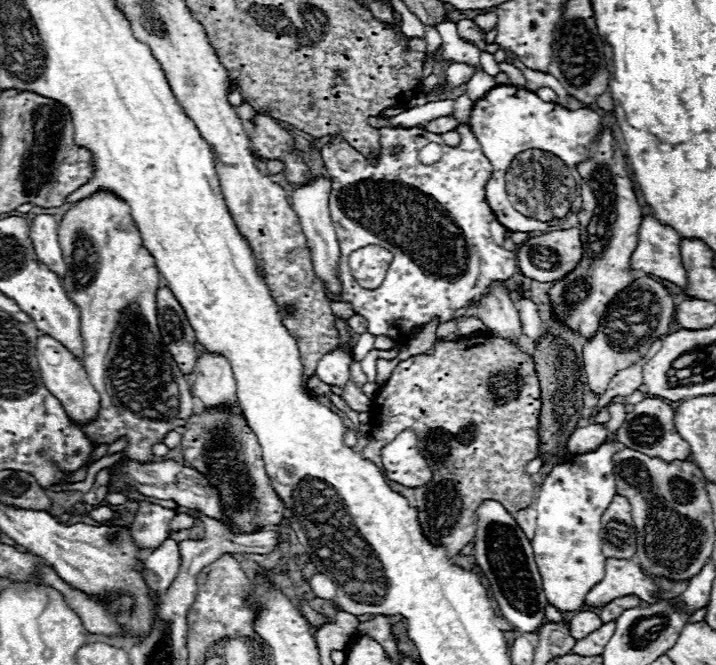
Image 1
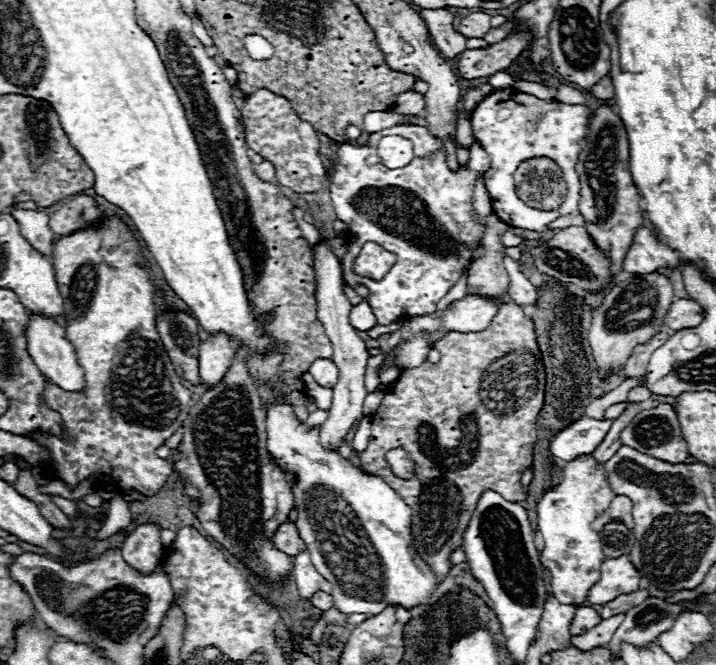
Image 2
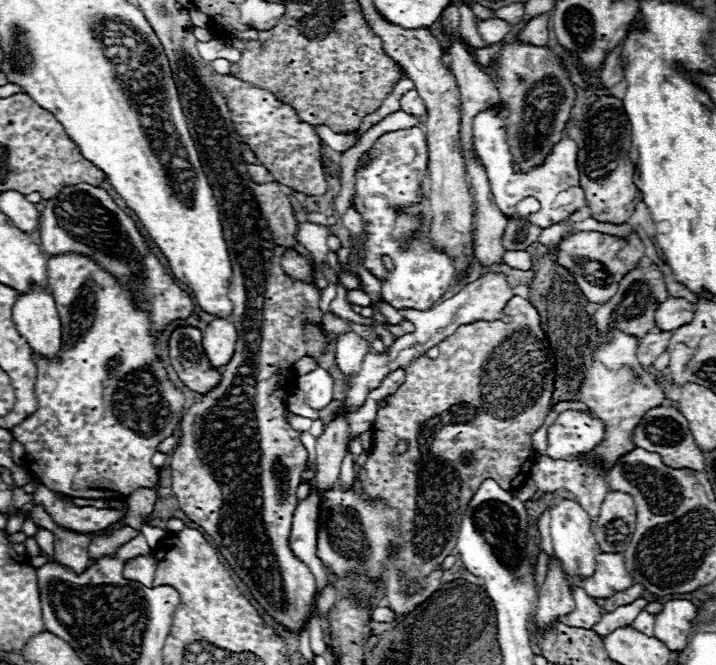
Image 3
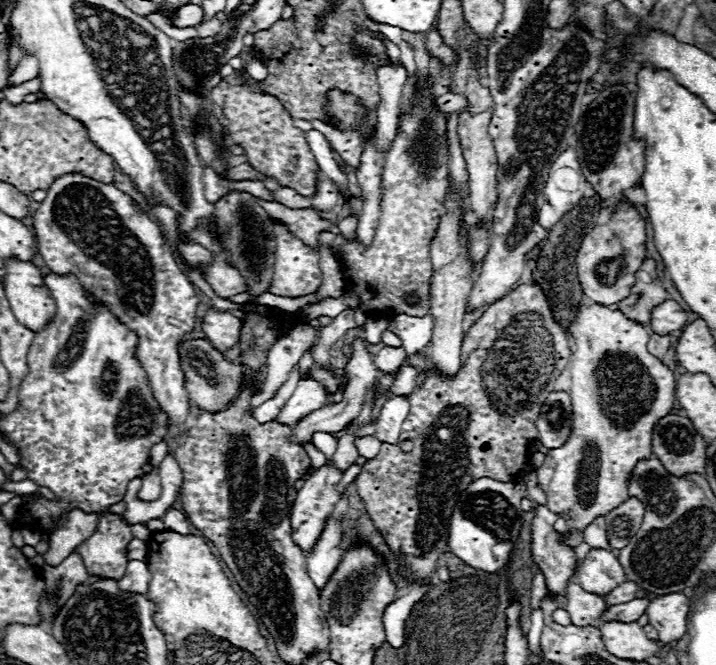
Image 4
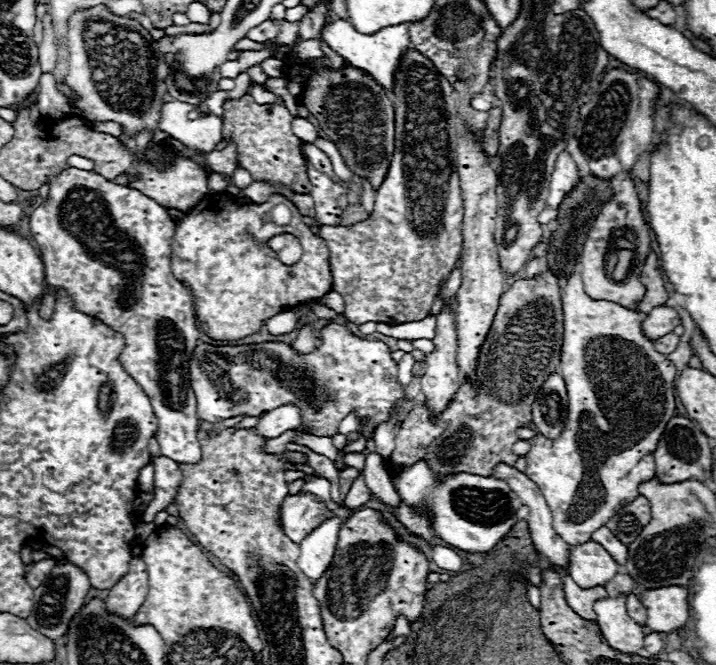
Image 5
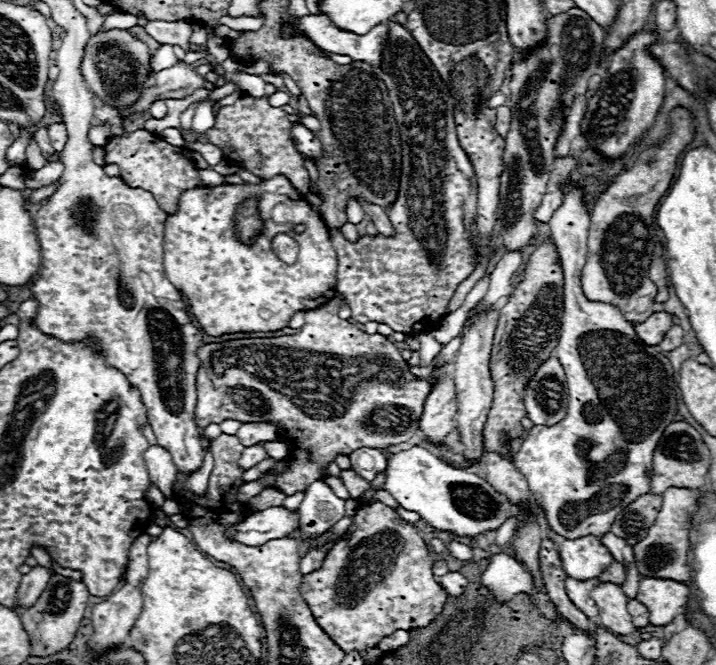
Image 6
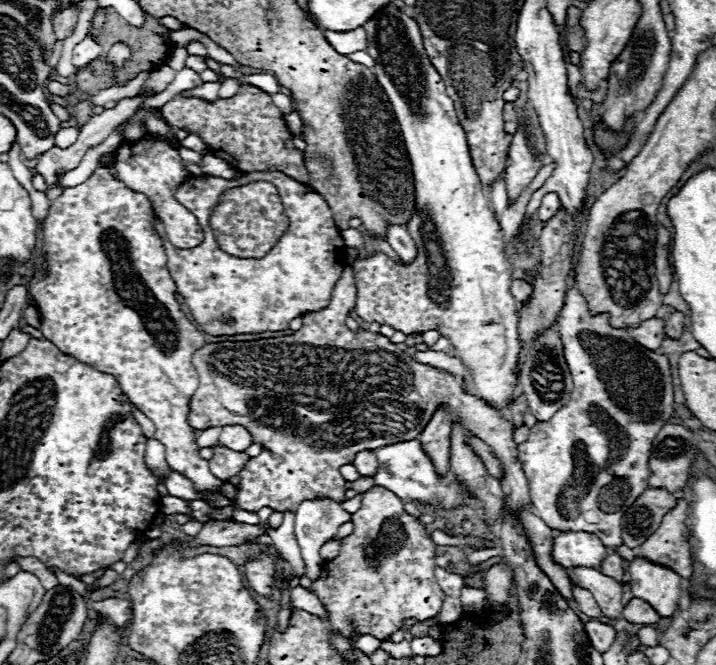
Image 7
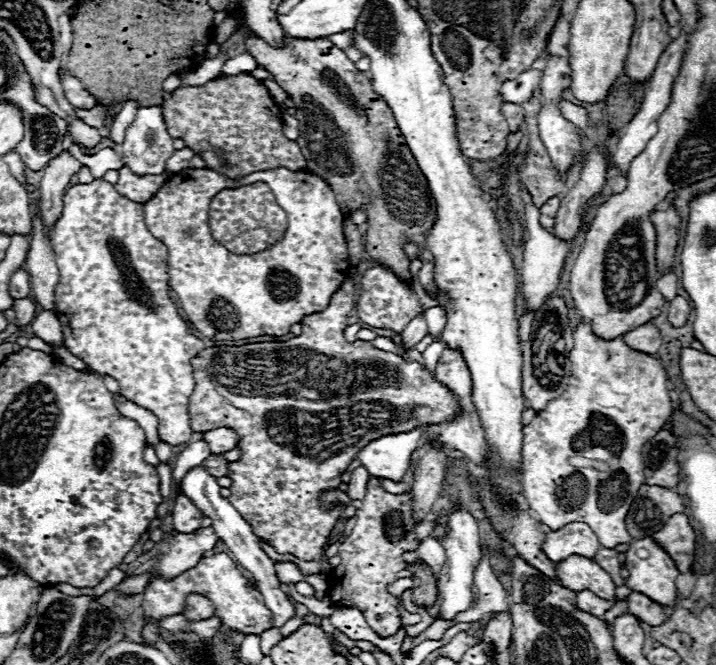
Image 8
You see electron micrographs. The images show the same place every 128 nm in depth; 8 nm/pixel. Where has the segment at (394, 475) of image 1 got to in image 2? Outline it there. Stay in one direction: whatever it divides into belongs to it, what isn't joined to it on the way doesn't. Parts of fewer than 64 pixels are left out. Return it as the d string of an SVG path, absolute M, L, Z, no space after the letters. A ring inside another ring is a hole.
M392 448L392 450L386 454L386 460L388 460L390 470L392 470L398 478L410 480L410 478L414 476L414 462L412 462L410 454L408 454L404 448Z

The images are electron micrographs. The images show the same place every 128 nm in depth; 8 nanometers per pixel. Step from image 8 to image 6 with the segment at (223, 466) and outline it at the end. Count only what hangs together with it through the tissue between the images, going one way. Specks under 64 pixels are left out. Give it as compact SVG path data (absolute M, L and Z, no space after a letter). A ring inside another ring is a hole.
M254 444L254 446L248 446L244 452L242 452L242 456L240 456L240 466L242 468L252 468L254 464L258 464L258 462L262 462L262 460L266 460L268 458L268 454L266 454L266 450L262 448L262 444Z

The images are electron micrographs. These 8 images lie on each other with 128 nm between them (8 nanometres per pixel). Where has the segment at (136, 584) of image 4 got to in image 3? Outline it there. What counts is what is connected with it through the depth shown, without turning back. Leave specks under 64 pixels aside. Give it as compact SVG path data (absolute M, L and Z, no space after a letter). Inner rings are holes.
M150 552L150 554L130 558L124 566L124 576L128 576L128 580L136 580L144 586L152 586L154 570L156 570L156 558Z

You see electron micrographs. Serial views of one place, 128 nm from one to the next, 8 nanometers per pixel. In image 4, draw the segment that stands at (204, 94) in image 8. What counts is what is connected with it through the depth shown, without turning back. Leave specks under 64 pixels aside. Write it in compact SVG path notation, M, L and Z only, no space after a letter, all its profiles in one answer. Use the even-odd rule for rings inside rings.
M222 78L216 88L212 88L210 98L222 108L224 116L230 122L232 142L244 148L254 170L262 172L264 176L276 178L282 186L292 188L302 196L316 194L320 168L308 148L304 132L294 126L292 116L278 102L278 98L262 92L252 92L248 86L228 82L226 78Z

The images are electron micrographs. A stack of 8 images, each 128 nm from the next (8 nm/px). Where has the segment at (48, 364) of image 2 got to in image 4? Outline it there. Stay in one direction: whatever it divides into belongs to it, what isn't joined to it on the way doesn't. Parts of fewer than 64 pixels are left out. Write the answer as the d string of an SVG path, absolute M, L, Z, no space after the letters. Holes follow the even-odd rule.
M10 260L8 262L8 274L2 280L4 282L4 290L6 290L6 298L10 302L10 308L16 316L16 320L26 326L32 332L40 332L44 330L50 320L56 314L56 306L54 306L54 298L50 294L50 290L44 284L44 276L42 272L32 264L32 262L18 262L18 260Z

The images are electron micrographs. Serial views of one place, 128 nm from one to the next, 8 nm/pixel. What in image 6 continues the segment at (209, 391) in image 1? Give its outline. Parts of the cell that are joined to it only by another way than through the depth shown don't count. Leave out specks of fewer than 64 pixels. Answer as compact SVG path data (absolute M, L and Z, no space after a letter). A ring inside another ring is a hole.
M276 176L262 184L246 184L246 186L234 186L234 184L222 184L222 186L204 186L204 188L192 188L186 190L180 198L180 208L176 214L168 216L166 220L166 236L164 236L164 268L168 280L186 294L190 302L190 312L200 322L202 330L210 336L222 336L222 334L234 334L234 332L270 332L280 330L288 324L288 318L298 310L314 310L322 304L330 302L336 294L336 252L330 244L328 226L324 220L312 210L312 206L294 190L294 186L284 178ZM246 198L258 198L258 212L264 220L264 232L256 238L254 244L242 244L236 238L234 232L234 212ZM284 202L292 208L292 222L278 226L270 218L270 210L274 204ZM306 222L306 230L302 234L296 234L292 230L292 224ZM286 232L290 234L298 246L300 254L296 264L284 264L270 248L270 242L276 234Z

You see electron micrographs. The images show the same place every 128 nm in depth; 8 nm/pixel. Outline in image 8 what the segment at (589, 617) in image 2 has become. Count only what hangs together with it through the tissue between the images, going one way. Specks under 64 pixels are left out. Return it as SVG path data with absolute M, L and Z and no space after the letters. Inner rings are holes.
M580 590L580 592L576 592L576 606L578 606L580 610L584 610L584 612L596 616L596 618L602 618L604 612L612 608L612 604L614 604L614 602L600 600L600 598L598 598L594 592L590 592L590 590Z

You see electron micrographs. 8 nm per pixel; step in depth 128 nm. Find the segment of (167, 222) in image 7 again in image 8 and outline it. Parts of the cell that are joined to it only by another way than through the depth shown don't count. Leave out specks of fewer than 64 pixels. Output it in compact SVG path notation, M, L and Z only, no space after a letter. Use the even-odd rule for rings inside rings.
M122 166L120 170L118 170L118 174L120 174L120 178L118 178L118 182L114 184L116 186L116 190L120 192L120 194L124 194L124 196L128 196L130 200L134 200L134 202L140 202L140 204L144 204L144 202L148 202L164 184L168 184L170 180L172 180L172 176L174 176L174 172L170 172L170 170L164 170L162 174L144 174L144 176L138 176L138 174L134 174L128 166Z

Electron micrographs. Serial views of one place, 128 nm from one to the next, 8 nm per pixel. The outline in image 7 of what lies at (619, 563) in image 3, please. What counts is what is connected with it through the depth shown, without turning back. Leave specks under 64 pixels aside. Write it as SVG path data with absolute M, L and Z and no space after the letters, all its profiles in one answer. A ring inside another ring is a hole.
M560 532L552 546L552 560L568 570L600 568L604 556L608 554L610 550L600 542L596 534L590 532Z

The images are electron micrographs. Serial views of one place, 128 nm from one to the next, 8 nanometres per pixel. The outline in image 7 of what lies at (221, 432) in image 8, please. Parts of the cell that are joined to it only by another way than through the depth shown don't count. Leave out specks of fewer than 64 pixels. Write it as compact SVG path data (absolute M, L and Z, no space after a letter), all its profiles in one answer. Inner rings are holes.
M224 426L218 442L230 450L244 452L254 440L252 440L252 434L244 426Z

